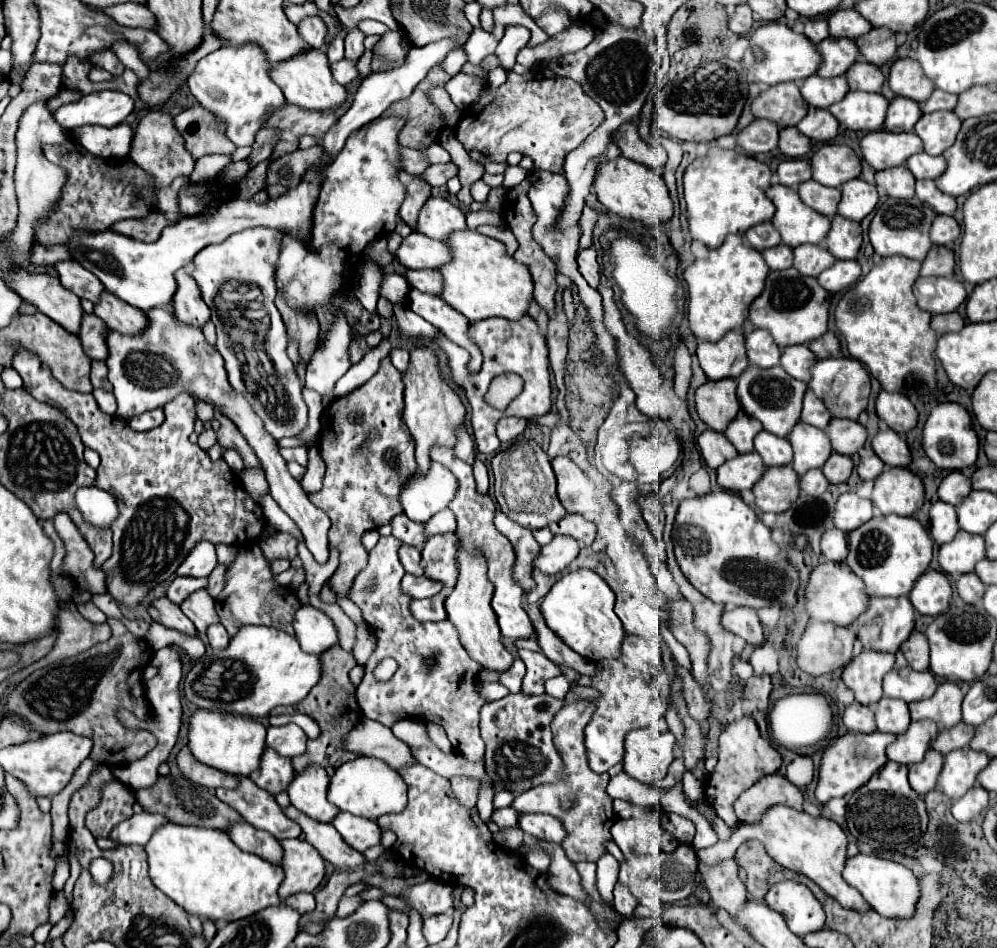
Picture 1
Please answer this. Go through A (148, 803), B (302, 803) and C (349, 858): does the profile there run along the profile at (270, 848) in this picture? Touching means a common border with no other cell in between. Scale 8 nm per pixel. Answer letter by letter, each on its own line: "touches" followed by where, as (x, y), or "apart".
A: touches (232, 822)
B: apart
C: apart

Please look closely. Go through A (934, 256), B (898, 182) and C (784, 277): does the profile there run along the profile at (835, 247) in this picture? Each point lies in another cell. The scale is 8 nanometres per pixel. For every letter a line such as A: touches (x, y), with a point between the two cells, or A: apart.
A: apart
B: apart
C: apart

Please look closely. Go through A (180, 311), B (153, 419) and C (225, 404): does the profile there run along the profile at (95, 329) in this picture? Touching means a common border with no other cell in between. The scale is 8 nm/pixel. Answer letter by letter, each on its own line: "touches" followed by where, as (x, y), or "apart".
A: apart
B: apart
C: touches (106, 345)

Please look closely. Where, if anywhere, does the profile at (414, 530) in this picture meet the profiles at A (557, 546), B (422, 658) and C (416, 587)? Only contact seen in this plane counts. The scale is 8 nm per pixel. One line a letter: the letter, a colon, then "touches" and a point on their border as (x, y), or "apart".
A: apart
B: touches (396, 538)
C: apart

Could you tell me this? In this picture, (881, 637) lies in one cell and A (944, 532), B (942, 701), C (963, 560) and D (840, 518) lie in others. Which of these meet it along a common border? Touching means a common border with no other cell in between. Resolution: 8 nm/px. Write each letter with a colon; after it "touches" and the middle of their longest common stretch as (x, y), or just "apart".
A: apart
B: apart
C: apart
D: apart

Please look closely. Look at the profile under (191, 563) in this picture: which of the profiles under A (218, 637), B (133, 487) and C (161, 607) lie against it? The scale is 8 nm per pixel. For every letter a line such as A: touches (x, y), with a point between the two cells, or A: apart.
A: apart
B: touches (190, 551)
C: apart

